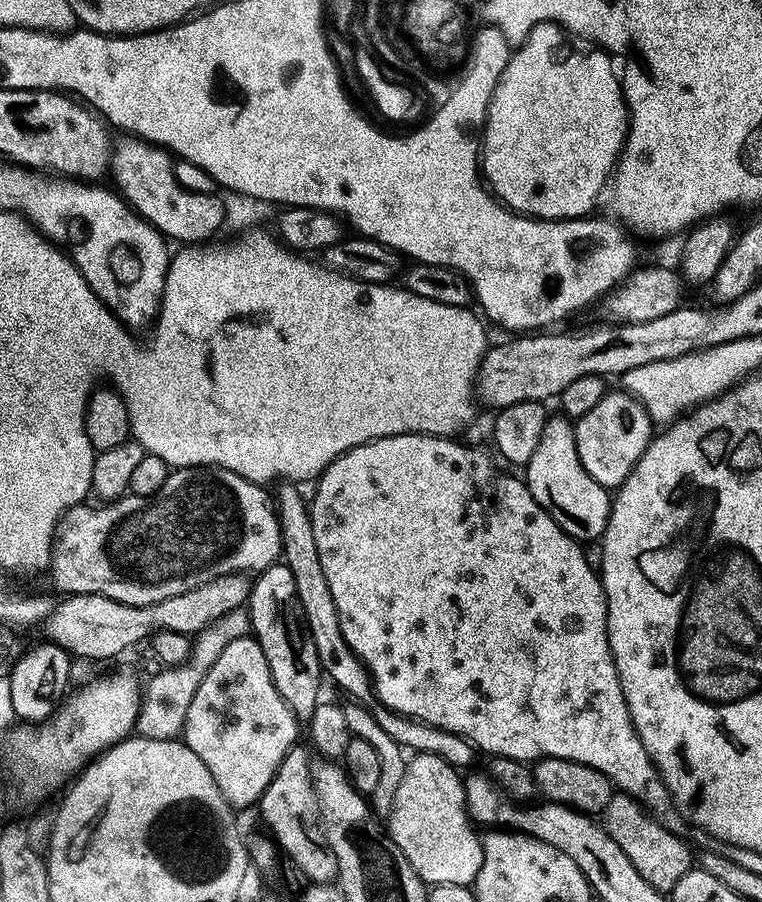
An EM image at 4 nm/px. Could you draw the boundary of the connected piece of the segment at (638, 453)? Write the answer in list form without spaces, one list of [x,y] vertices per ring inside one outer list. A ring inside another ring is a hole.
[[[627,390],[619,391],[605,391],[604,397],[594,408],[574,424],[578,458],[582,458],[586,474],[609,490],[615,490],[623,484],[654,439],[654,421],[644,408],[644,403]]]

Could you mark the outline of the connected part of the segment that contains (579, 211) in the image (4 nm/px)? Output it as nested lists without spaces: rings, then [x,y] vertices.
[[[541,22],[533,27],[527,38],[524,39],[524,43],[519,45],[519,47],[511,53],[508,64],[505,66],[504,73],[502,73],[500,80],[496,81],[496,84],[492,88],[492,97],[488,99],[488,108],[486,111],[486,130],[482,134],[482,176],[486,181],[487,187],[490,189],[492,195],[495,196],[505,208],[511,208],[513,212],[518,212],[521,216],[530,216],[538,220],[574,220],[577,218],[587,217],[589,213],[591,213],[588,211],[591,210],[592,203],[595,202],[603,188],[605,191],[606,185],[609,183],[610,177],[613,175],[616,162],[620,158],[620,149],[624,146],[624,137],[628,134],[628,109],[624,103],[624,96],[620,90],[618,72],[614,67],[612,58],[606,55],[603,51],[591,50],[592,52],[586,53],[585,56],[568,56],[565,60],[563,60],[563,58],[560,57],[559,50],[556,49],[556,47],[560,44],[560,35],[562,35],[562,32],[557,25],[551,22]]]

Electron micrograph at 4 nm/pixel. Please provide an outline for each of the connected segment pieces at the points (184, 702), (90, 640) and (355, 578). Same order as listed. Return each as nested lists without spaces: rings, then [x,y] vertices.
[[[195,645],[183,663],[160,669],[162,671],[154,675],[143,687],[140,707],[137,710],[137,733],[149,740],[175,739],[183,731],[186,711],[189,710],[198,686],[215,661],[215,653],[204,653],[202,648]]]
[[[249,571],[228,572],[198,587],[172,595],[160,603],[146,607],[130,607],[129,604],[114,602],[98,594],[68,594],[60,605],[53,607],[42,621],[48,631],[47,639],[57,644],[73,657],[89,662],[103,656],[116,656],[127,644],[135,640],[147,641],[160,630],[176,631],[189,636],[205,631],[216,619],[243,607],[252,593],[252,576]]]
[[[406,432],[402,436],[387,436],[381,440],[372,440],[369,444],[359,444],[356,448],[348,452],[342,452],[336,460],[330,462],[327,468],[318,477],[320,485],[316,488],[312,500],[310,496],[310,515],[312,518],[312,533],[314,534],[314,546],[318,550],[318,558],[322,566],[322,574],[326,576],[326,586],[330,588],[330,598],[336,607],[336,614],[340,619],[340,630],[350,650],[360,659],[365,668],[368,669],[371,687],[380,695],[380,700],[384,704],[389,704],[400,714],[407,714],[409,717],[423,720],[424,723],[432,725],[434,728],[441,728],[447,732],[453,732],[459,736],[466,737],[467,740],[480,751],[480,748],[492,756],[509,756],[515,760],[534,762],[546,756],[560,757],[563,760],[573,760],[576,764],[586,764],[591,768],[597,768],[602,774],[606,774],[608,779],[619,791],[629,794],[640,794],[640,791],[651,782],[657,779],[658,773],[656,765],[653,764],[646,746],[640,740],[636,727],[632,724],[632,719],[628,713],[628,703],[622,694],[622,686],[618,678],[618,670],[614,666],[612,651],[608,645],[608,605],[604,603],[604,585],[598,575],[597,569],[588,565],[588,560],[584,557],[584,552],[579,543],[568,536],[550,518],[550,514],[544,508],[538,506],[538,502],[528,492],[527,483],[523,479],[515,480],[512,476],[500,476],[498,469],[492,465],[492,460],[484,452],[479,452],[476,448],[467,448],[464,444],[459,444],[456,438],[447,436],[434,436],[431,434],[421,434],[419,432]]]

